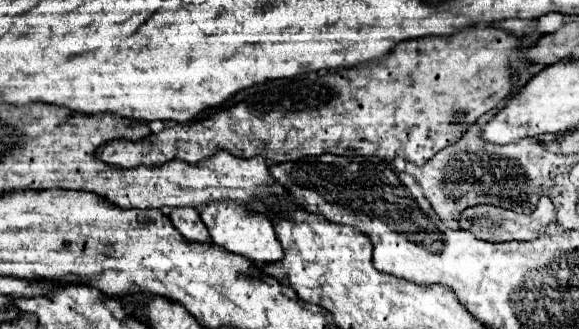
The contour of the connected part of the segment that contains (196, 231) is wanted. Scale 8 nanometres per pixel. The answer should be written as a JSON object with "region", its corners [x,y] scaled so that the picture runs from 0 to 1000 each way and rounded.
{"region":[[[299,632],[295,650],[295,681],[330,736],[364,736],[361,705],[354,681],[344,663],[344,644],[337,632]]]}

